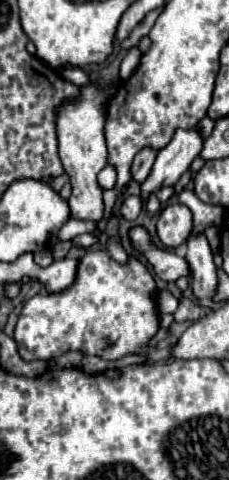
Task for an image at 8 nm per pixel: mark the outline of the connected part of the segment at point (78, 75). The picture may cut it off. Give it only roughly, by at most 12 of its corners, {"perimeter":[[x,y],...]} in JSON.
{"perimeter":[[61,67],[64,79],[78,86],[88,84],[88,75],[78,67]]}

